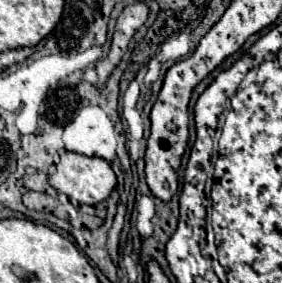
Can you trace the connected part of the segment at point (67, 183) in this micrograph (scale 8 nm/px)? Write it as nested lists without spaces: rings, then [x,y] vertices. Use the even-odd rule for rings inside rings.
[[[62,152],[60,162],[48,176],[48,184],[80,204],[104,202],[116,186],[116,174],[102,158],[88,158],[76,152]]]

